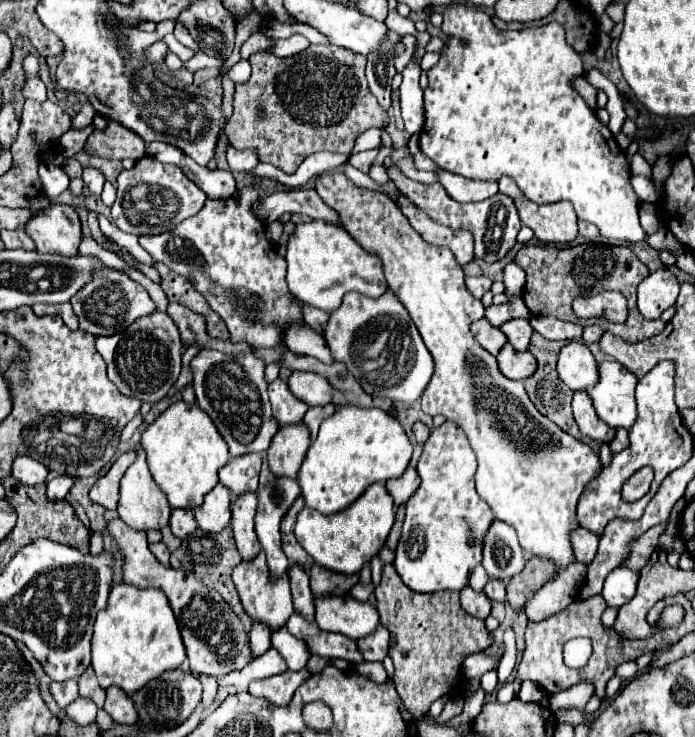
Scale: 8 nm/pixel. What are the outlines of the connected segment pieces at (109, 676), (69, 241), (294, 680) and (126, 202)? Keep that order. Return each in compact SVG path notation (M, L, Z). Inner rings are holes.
M116 584L110 592L108 608L98 614L94 622L94 638L92 638L92 668L96 672L98 684L108 690L112 684L120 686L126 694L134 694L140 690L146 682L154 680L158 674L180 668L180 664L186 660L186 652L182 646L182 636L178 630L178 622L174 618L174 612L168 604L166 594L160 588L136 588L130 584Z
M68 204L34 212L26 224L26 234L34 240L36 252L62 256L74 256L82 238L78 214Z
M288 670L284 674L278 674L274 678L266 678L266 680L254 680L250 682L248 686L248 692L252 696L260 696L260 698L266 698L268 702L276 704L276 706L288 706L296 688L306 682L308 678L308 670Z
M142 156L132 170L122 170L118 176L118 194L112 206L114 224L128 234L162 234L174 230L182 220L196 216L206 202L206 194L194 186L178 166L162 164L156 158Z

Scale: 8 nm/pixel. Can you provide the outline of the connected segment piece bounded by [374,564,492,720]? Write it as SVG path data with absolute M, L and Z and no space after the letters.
M386 564L382 580L374 590L380 624L390 632L390 658L394 660L394 676L398 696L406 710L418 720L430 704L442 696L454 696L462 682L462 662L474 652L484 652L492 646L492 634L486 630L484 620L466 614L460 606L458 592L412 592L394 570Z

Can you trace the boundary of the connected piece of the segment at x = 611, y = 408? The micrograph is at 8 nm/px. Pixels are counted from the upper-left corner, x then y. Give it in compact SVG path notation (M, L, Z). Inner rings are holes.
M616 360L598 364L598 374L598 384L588 390L598 418L612 428L630 428L636 418L634 388L638 378Z

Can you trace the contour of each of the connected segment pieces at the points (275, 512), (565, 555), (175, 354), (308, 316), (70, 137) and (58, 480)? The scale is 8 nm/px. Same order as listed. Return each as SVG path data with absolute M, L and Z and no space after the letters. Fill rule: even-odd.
M274 478L256 494L258 494L256 534L266 554L270 576L278 578L288 568L288 558L282 552L280 542L280 520L298 498L300 486L294 478Z
M338 172L320 174L314 182L314 190L332 210L336 210L340 226L362 248L380 256L388 288L398 294L400 302L412 316L428 352L434 358L434 374L426 390L422 392L422 412L426 414L440 412L448 420L458 422L458 426L466 432L478 460L476 492L490 504L494 518L516 528L520 546L528 556L548 558L560 570L572 564L574 552L570 544L570 532L578 528L578 524L574 524L576 502L586 482L590 482L590 478L594 478L594 474L598 472L598 466L602 466L594 450L588 444L560 430L546 416L542 416L530 402L524 384L520 380L514 382L502 376L496 358L474 340L470 324L484 316L484 306L466 290L464 272L448 248L434 246L422 240L410 226L410 222L406 222L406 216L388 196L384 196L382 192L360 188L352 184L344 174Z
M156 310L148 316L142 316L132 326L118 334L98 336L94 344L106 362L108 378L126 396L134 396L138 400L154 404L166 396L166 392L180 374L182 342L178 328L174 326L166 312Z
M304 304L304 306L302 306L302 318L304 318L304 322L306 322L310 328L314 328L316 332L322 334L322 330L326 328L326 318L328 318L328 314L322 312L322 310L318 310L318 308L314 308L314 306Z
M88 126L84 130L68 130L60 138L60 152L62 152L62 156L70 158L76 152L80 152L82 146L84 146L84 142L86 142L86 138L92 134L92 130L94 130L94 126Z
M56 476L48 482L48 498L50 500L64 500L70 488L74 486L74 478L70 476Z

